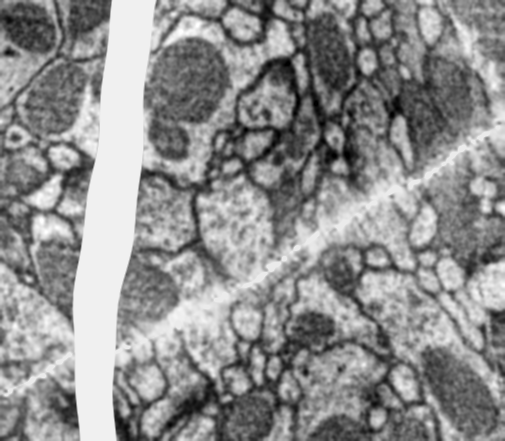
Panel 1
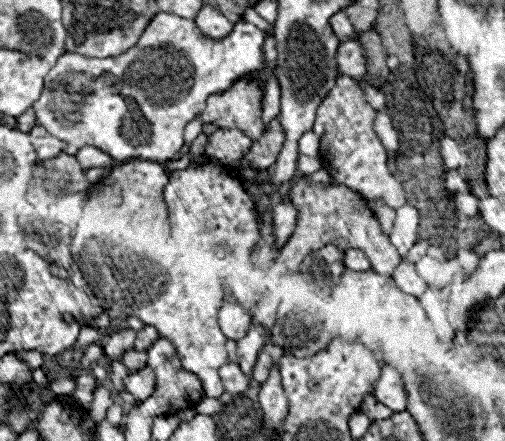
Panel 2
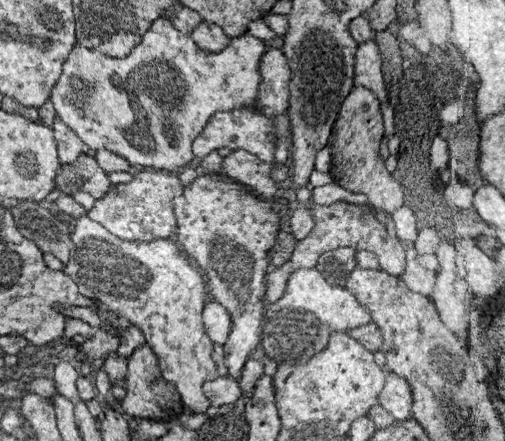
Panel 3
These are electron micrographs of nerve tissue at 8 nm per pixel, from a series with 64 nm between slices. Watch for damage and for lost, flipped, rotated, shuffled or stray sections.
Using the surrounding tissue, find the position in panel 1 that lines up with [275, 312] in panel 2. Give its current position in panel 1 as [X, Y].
[285, 314]

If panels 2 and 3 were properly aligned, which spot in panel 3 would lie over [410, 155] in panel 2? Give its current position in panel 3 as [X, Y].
[407, 155]

